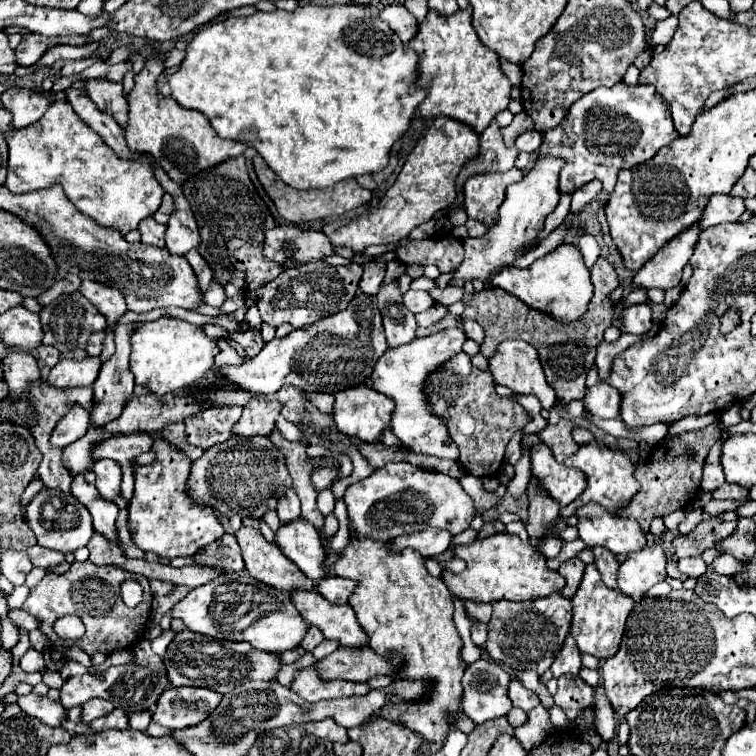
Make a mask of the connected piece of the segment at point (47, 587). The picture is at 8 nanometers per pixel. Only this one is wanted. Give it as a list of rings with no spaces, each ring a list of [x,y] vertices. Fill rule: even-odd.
[[[74,561],[64,575],[46,575],[36,587],[32,587],[22,609],[42,621],[40,629],[50,637],[52,643],[78,645],[88,655],[94,655],[98,651],[110,655],[118,649],[132,647],[134,641],[138,641],[138,635],[134,635],[134,629],[136,629],[136,633],[144,629],[144,625],[150,617],[150,603],[152,603],[152,593],[150,593],[148,579],[134,575],[130,571],[124,571],[116,565],[102,565],[100,567],[100,565],[94,565],[92,561],[84,561],[84,563]],[[126,579],[138,581],[144,589],[142,603],[136,605],[134,609],[126,607],[120,597],[120,585]],[[64,615],[78,615],[82,619],[82,623],[86,627],[86,635],[82,639],[68,641],[68,639],[60,639],[54,633],[54,621]]]

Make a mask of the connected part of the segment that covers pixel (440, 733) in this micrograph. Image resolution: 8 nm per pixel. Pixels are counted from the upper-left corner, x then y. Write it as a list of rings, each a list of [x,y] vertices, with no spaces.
[[[350,535],[348,545],[340,553],[340,557],[332,565],[332,569],[334,569],[334,575],[356,581],[356,589],[354,589],[352,597],[348,599],[348,605],[352,605],[352,609],[354,609],[354,613],[358,617],[358,623],[366,631],[370,647],[376,653],[380,653],[380,655],[398,653],[404,659],[404,665],[400,667],[396,677],[404,677],[404,679],[434,679],[432,693],[430,693],[430,697],[426,701],[388,705],[388,707],[382,709],[382,717],[384,719],[400,721],[408,729],[420,733],[424,737],[424,741],[426,741],[422,745],[424,755],[434,755],[436,751],[442,749],[446,733],[448,733],[450,725],[454,725],[454,713],[460,709],[460,699],[462,699],[460,679],[464,675],[464,661],[460,657],[460,651],[462,651],[464,643],[462,643],[462,639],[460,639],[460,635],[456,631],[456,625],[452,621],[454,601],[452,601],[452,595],[448,593],[448,587],[444,585],[444,581],[440,577],[428,575],[424,559],[414,549],[402,549],[400,553],[392,553],[390,551],[390,541],[372,541],[370,537],[354,537],[354,535]]]

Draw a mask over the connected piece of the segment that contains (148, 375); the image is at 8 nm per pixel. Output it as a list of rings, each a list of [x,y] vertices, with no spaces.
[[[160,317],[156,321],[144,323],[142,327],[136,329],[136,333],[132,335],[132,355],[130,355],[130,371],[136,377],[136,383],[148,387],[150,391],[158,393],[158,395],[166,395],[172,391],[178,391],[182,387],[188,387],[192,381],[200,379],[212,365],[214,365],[214,357],[218,355],[218,345],[216,341],[212,341],[208,335],[204,335],[204,329],[200,325],[192,325],[174,317]]]

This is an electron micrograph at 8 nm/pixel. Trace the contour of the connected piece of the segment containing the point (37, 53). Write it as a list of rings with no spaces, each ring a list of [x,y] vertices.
[[[26,33],[24,41],[16,47],[16,62],[20,67],[30,67],[37,64],[39,59],[56,45],[82,46],[89,40],[89,35],[65,35],[44,37],[44,35],[34,35]]]

